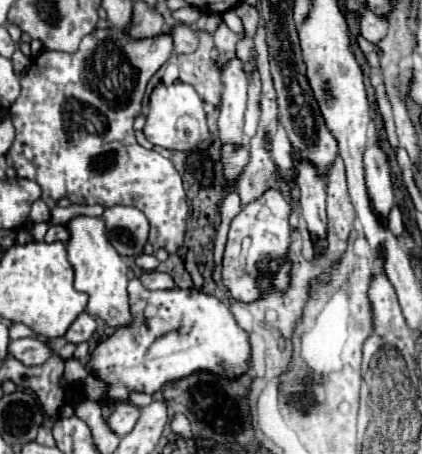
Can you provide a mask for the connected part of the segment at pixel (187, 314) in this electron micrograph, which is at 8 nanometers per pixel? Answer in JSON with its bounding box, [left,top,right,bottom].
[86,277,250,403]

